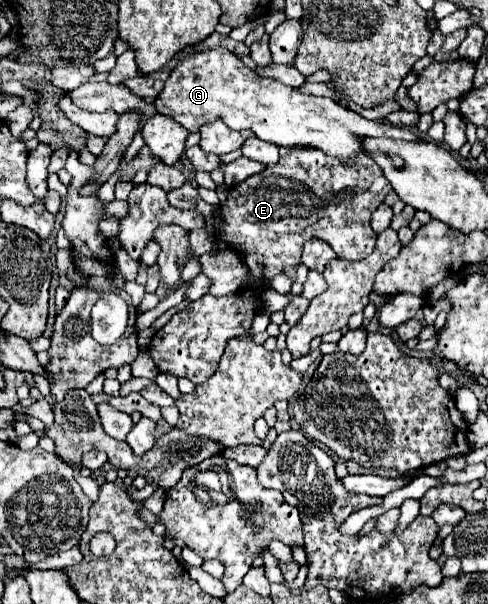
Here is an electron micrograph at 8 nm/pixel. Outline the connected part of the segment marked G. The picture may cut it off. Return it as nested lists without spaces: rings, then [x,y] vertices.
[[[224,46],[194,52],[182,58],[164,82],[164,90],[154,100],[154,106],[160,114],[172,116],[190,132],[198,132],[206,120],[214,120],[220,116],[230,128],[250,128],[258,138],[266,142],[288,148],[314,146],[340,160],[354,158],[358,152],[362,152],[364,136],[420,140],[420,136],[408,128],[398,128],[378,120],[366,120],[358,112],[334,102],[332,98],[310,96],[304,94],[300,88],[260,76]]]

